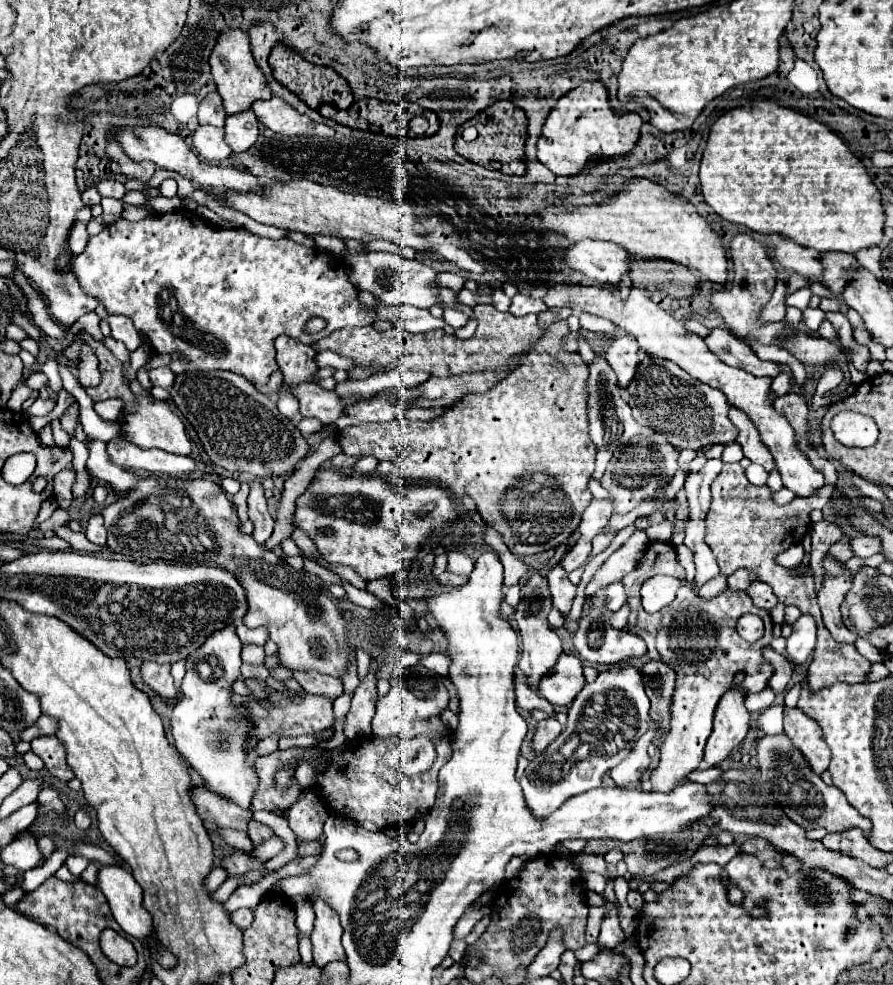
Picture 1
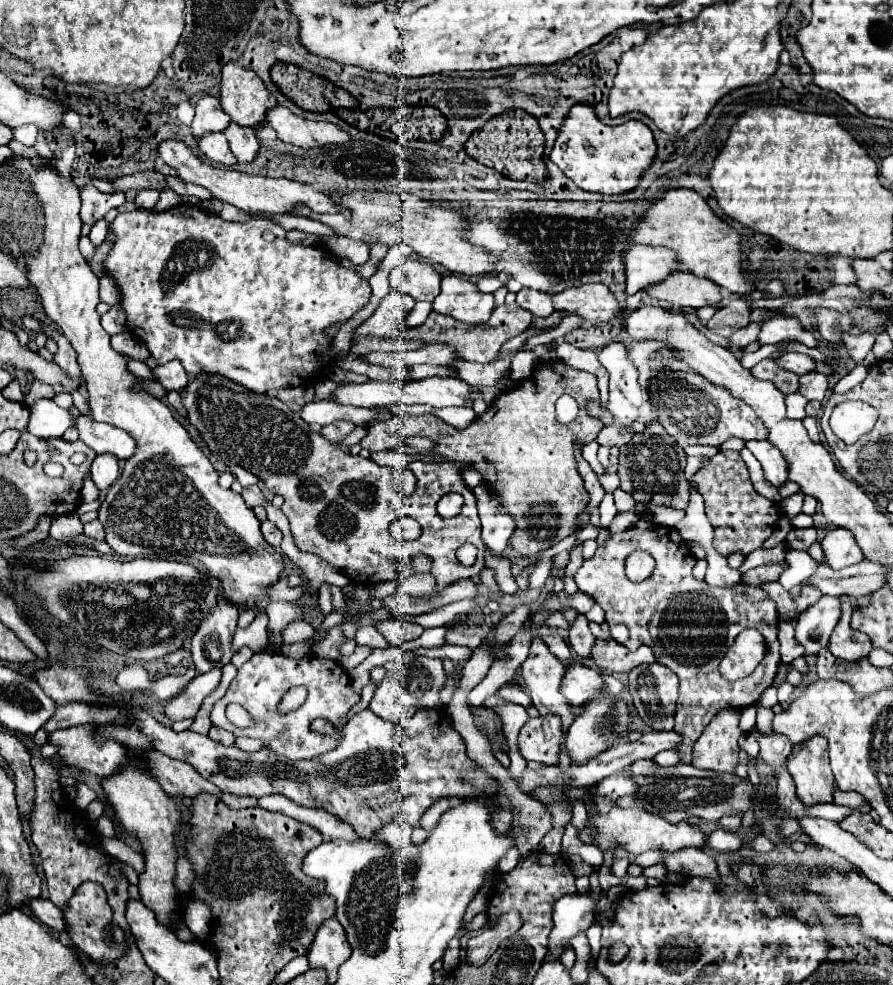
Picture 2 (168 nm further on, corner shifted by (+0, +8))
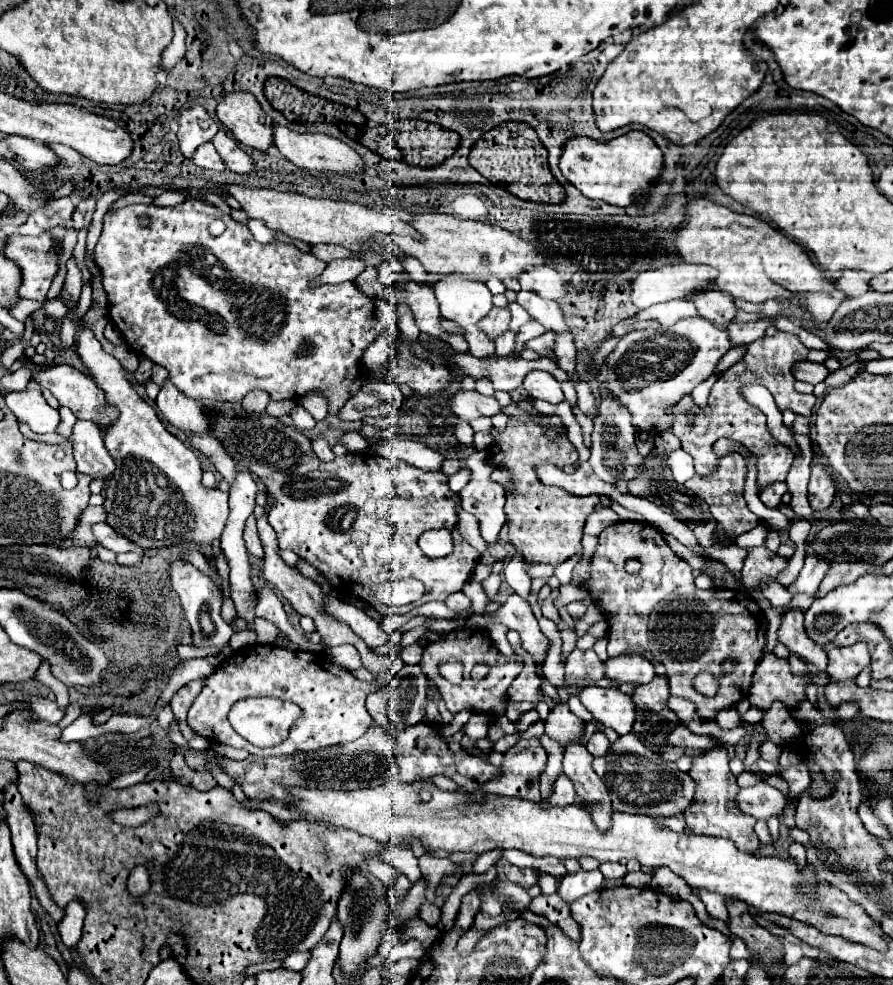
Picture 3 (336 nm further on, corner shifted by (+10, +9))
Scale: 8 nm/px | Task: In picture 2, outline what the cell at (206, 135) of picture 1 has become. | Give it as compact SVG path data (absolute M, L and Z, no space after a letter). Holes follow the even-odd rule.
M204 133L198 139L198 149L212 161L216 163L224 163L224 165L234 165L236 159L230 153L230 147L226 143L224 133Z

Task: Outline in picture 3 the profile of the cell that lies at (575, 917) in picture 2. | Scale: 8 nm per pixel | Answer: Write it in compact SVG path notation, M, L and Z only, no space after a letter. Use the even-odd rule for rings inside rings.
M580 868L562 880L562 884L558 886L558 894L570 904L580 896L590 894L592 890L602 890L602 880L604 880L604 876L600 870L586 872Z

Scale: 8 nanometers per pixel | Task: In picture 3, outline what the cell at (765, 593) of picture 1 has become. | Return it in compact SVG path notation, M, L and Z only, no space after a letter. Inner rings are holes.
M790 610L782 616L782 626L778 630L778 638L788 648L788 652L792 652L800 660L812 664L814 672L826 672L828 654L826 654L824 646L820 646L812 638L808 638L806 628L804 628L804 616L800 610Z

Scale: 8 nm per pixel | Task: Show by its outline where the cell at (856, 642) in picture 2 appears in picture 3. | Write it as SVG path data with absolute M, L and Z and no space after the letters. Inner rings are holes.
M862 642L848 648L828 648L828 676L832 680L856 678L870 664L870 654Z

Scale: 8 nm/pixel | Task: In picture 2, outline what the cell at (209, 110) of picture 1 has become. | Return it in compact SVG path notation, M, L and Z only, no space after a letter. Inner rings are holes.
M204 95L196 103L196 117L192 121L192 135L200 137L208 131L224 131L230 123L230 115L224 113L220 101L212 95Z

